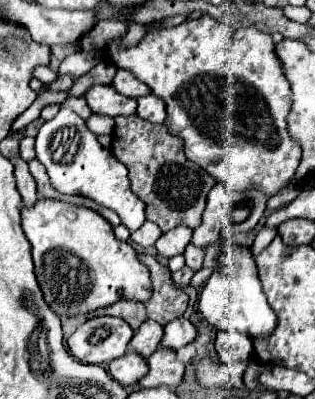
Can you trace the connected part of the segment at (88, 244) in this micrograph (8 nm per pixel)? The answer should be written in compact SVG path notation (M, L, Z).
M39 200L31 208L21 210L21 228L31 242L35 276L43 290L45 302L51 310L63 318L81 318L85 314L115 304L117 300L149 300L151 298L151 280L149 268L137 260L137 252L131 244L119 242L113 236L111 224L91 208L79 208L63 200Z

